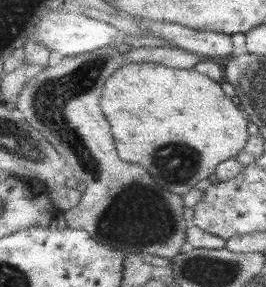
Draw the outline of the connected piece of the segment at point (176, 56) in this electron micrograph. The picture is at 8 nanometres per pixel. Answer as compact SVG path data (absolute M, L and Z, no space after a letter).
M168 44L161 47L133 47L120 56L112 53L110 48L102 48L72 56L72 58L65 57L56 66L44 68L37 76L25 83L19 92L17 108L32 127L36 128L66 160L71 173L86 185L82 201L75 208L65 212L64 220L70 228L86 229L95 240L110 245L111 248L123 250L126 254L147 253L167 259L173 259L179 255L179 250L185 244L187 231L191 225L183 218L183 210L186 206L183 196L171 192L170 189L164 189L162 185L155 182L155 178L142 164L129 164L119 156L115 148L116 144L113 142L111 124L107 122L105 113L101 110L101 96L103 96L107 78L113 76L115 70L121 69L124 64L156 63L171 66L171 68L192 69L199 62L201 62L201 56L196 52Z

